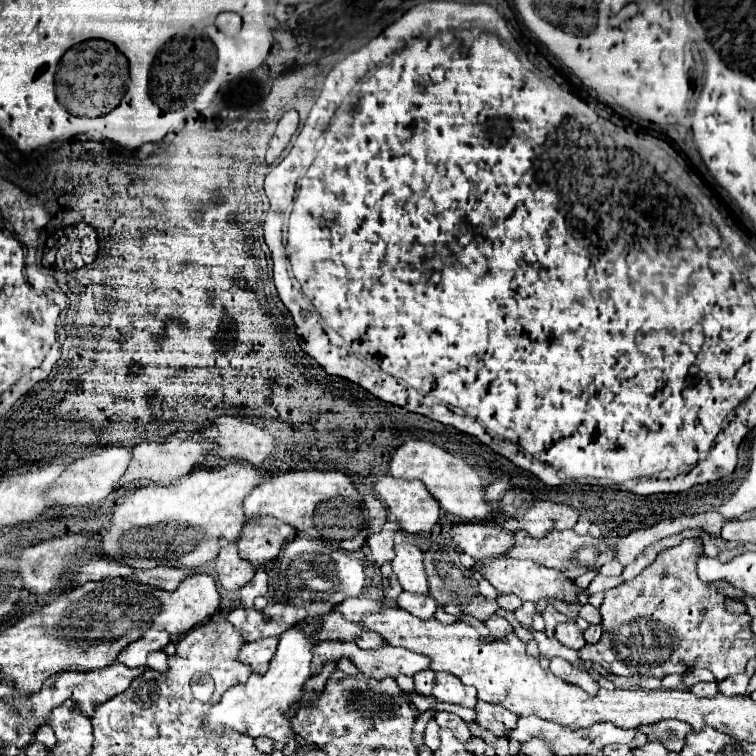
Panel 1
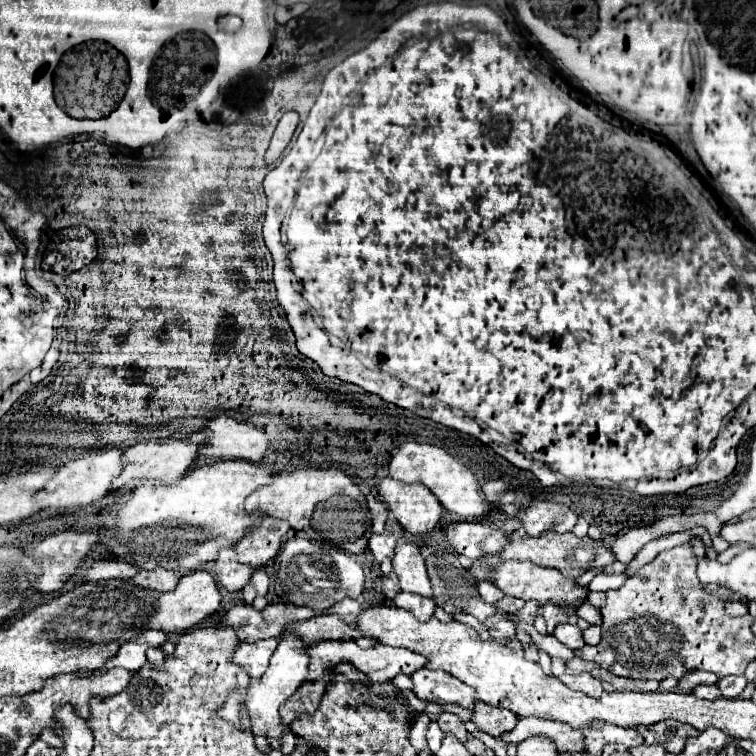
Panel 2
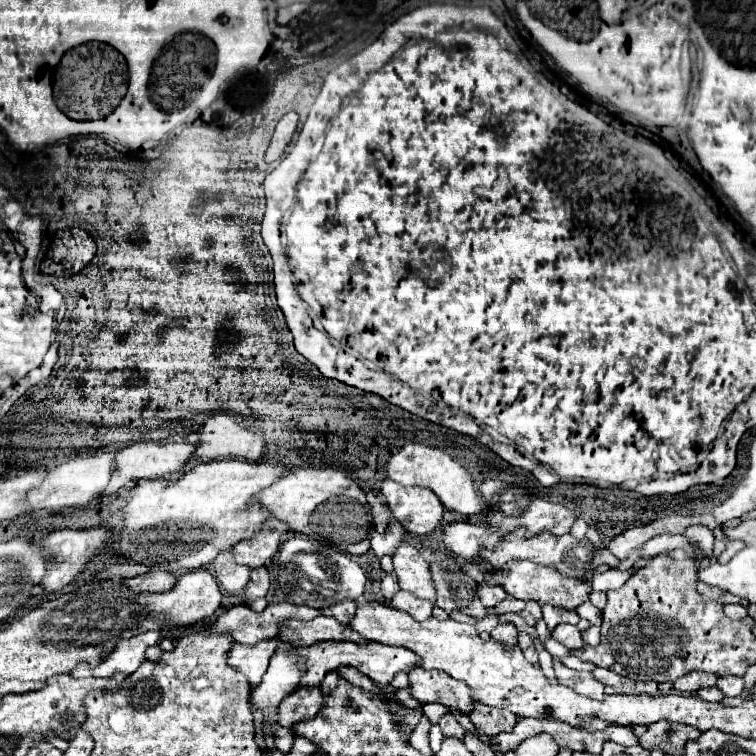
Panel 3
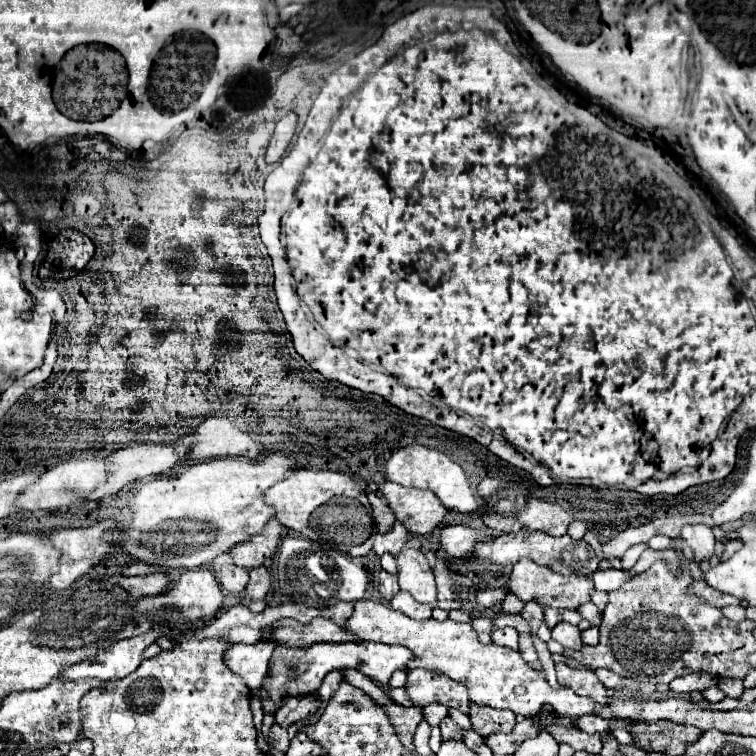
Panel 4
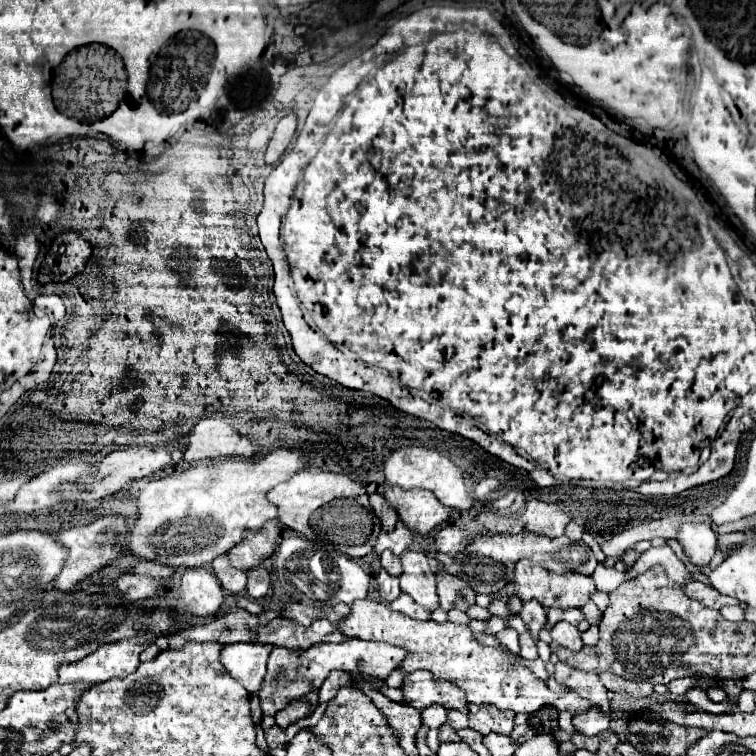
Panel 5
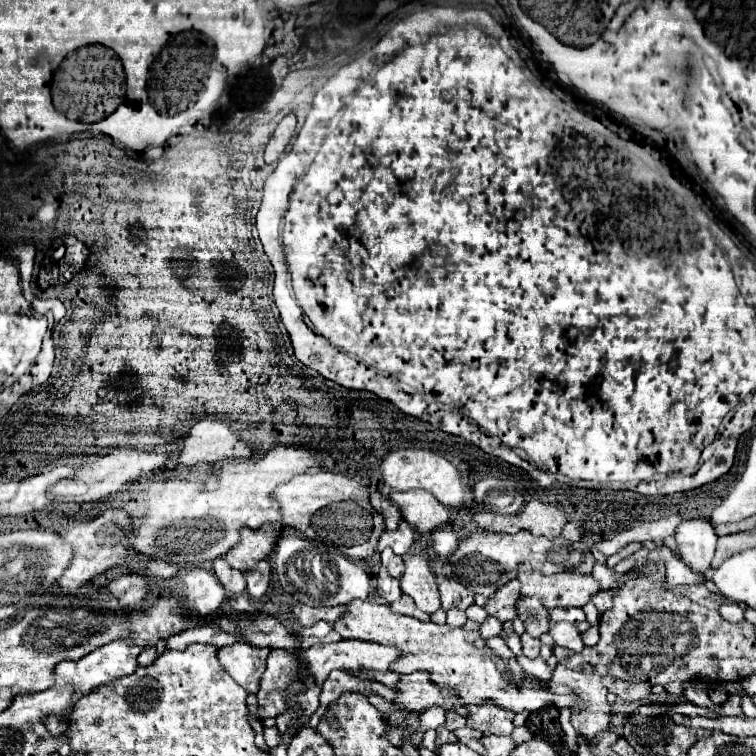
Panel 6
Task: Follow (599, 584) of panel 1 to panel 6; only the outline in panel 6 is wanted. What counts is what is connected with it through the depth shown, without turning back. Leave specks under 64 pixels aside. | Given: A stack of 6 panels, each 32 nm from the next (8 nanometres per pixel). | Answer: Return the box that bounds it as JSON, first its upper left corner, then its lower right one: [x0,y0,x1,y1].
[592,564,624,590]

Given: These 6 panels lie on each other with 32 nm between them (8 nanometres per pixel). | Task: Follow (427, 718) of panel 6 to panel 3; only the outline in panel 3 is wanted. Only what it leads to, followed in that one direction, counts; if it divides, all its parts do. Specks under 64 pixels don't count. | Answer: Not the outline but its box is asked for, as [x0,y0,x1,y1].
[422,704,448,724]

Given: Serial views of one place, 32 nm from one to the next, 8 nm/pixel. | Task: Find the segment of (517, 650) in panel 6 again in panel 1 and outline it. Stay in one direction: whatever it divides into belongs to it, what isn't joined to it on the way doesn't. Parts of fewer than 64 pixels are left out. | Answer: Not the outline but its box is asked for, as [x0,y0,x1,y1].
[482,614,512,636]

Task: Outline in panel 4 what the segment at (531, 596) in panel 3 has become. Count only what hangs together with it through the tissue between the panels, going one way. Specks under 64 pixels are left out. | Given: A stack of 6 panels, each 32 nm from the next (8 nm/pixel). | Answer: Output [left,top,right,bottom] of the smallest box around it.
[506,560,594,610]

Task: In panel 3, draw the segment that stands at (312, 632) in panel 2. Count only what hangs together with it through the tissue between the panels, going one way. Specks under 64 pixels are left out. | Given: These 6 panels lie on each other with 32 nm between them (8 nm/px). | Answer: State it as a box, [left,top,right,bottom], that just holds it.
[278,616,370,646]

